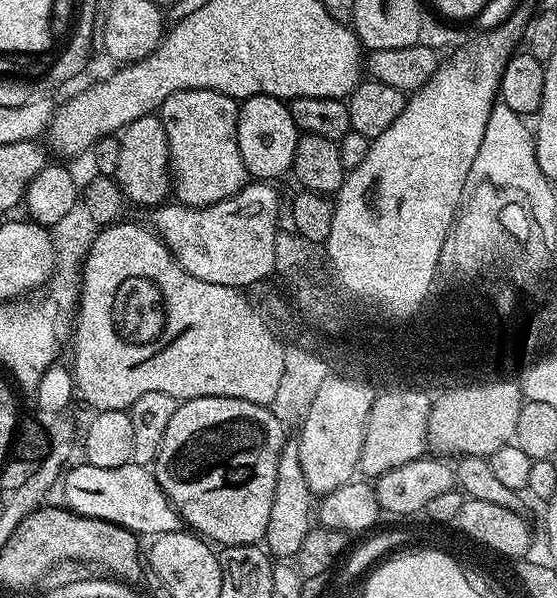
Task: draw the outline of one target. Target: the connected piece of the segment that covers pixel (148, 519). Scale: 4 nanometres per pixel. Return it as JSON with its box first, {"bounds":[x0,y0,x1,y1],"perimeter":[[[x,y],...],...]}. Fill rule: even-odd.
{"bounds":[63,461,181,537],"perimeter":[[[80,461],[75,468],[68,468],[63,475],[64,504],[78,515],[104,519],[134,531],[140,537],[154,537],[180,530],[181,516],[171,504],[171,498],[161,489],[151,467],[130,462],[117,469],[101,469],[97,465]]]}

